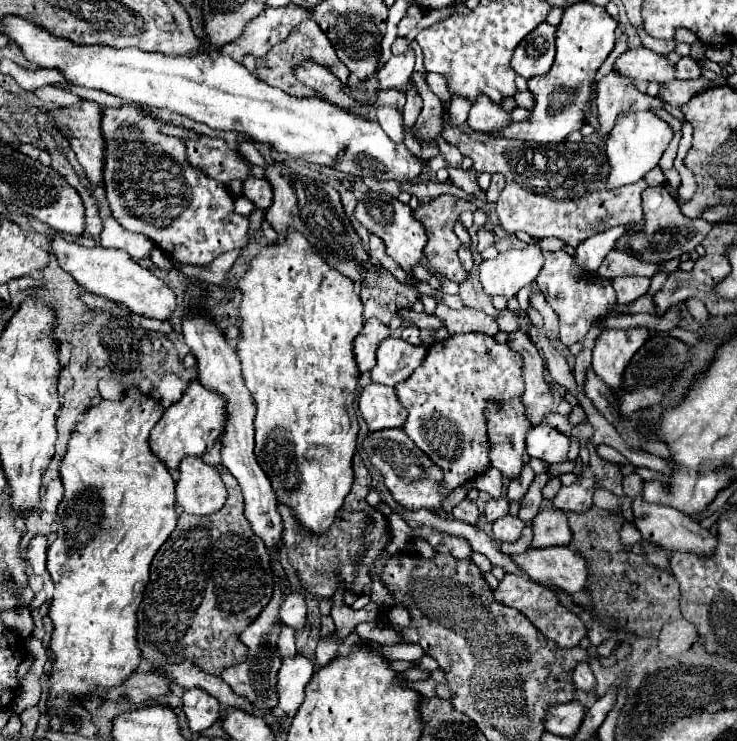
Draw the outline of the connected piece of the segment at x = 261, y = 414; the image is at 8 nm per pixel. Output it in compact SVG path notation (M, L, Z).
M289 230L287 238L279 238L277 244L261 250L259 256L255 256L251 260L251 268L245 274L245 278L239 282L239 288L243 292L243 300L241 300L241 336L243 340L237 344L237 352L243 364L243 380L255 400L257 406L257 416L255 416L255 456L259 466L263 468L263 472L267 472L273 490L279 498L281 504L289 506L291 512L295 514L295 518L313 534L325 534L331 524L337 518L337 512L341 510L345 496L351 492L353 486L353 454L357 448L357 432L359 432L359 420L355 414L355 402L357 402L357 384L359 384L359 368L357 368L357 360L355 360L355 352L353 352L353 342L359 336L359 332L363 330L363 304L359 300L359 294L355 292L355 284L349 282L349 278L345 278L343 274L337 274L337 270L329 268L325 264L325 260L313 250L313 246L295 230Z

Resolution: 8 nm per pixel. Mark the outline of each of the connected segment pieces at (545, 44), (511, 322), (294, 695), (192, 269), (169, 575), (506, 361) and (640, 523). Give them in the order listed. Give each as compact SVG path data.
M541 22L537 30L527 34L513 52L511 68L523 76L531 78L549 72L555 60L555 26Z
M503 308L497 312L497 324L499 324L499 330L501 332L517 332L519 330L519 320L521 320L521 312L515 312L515 310L509 310L509 308Z
M303 654L295 658L287 658L277 676L277 708L285 712L289 720L293 720L299 704L303 702L303 690L313 676L313 662Z
M233 250L233 252L225 252L221 254L219 258L215 258L211 262L211 266L207 268L197 268L197 266L179 266L177 262L173 262L173 266L177 270L181 270L185 276L189 278L195 278L195 280L203 280L207 284L213 284L213 286L221 286L225 284L225 278L227 278L227 272L231 270L231 266L235 264L235 260L241 256L241 250Z
M227 470L221 474L229 492L225 508L211 516L179 514L177 528L151 562L151 578L137 610L137 640L149 664L193 658L205 672L221 676L225 668L245 662L249 650L239 636L273 596L267 548L245 518L237 480Z
M469 332L435 342L427 350L423 364L405 382L395 386L399 402L409 412L403 430L445 470L445 486L465 484L489 468L487 404L501 404L523 396L525 380L521 366L521 354L509 342L499 342L483 332Z
M629 474L623 478L623 490L625 496L629 496L633 514L635 514L635 526L641 532L643 540L647 542L655 542L663 548L673 548L673 550L681 550L681 552L693 552L693 554L711 554L713 546L715 546L715 536L709 534L709 530L701 528L699 524L695 524L689 516L681 514L677 508L671 506L663 506L663 504L649 504L643 498L643 478L639 474Z

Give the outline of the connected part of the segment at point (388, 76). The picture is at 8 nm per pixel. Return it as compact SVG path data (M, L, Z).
M411 48L401 56L391 56L391 60L377 72L379 86L383 90L405 88L407 82L411 80L413 66L415 66L415 56L413 56Z

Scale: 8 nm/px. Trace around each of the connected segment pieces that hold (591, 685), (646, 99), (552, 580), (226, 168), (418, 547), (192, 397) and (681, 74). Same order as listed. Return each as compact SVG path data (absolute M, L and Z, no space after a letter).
M585 662L577 664L577 668L573 672L573 682L575 682L575 686L579 690L585 690L585 692L595 694L595 676L593 676L589 664L585 664Z
M609 72L599 80L595 90L595 104L601 122L601 136L607 136L619 114L629 110L663 110L665 102L659 96L645 96L639 92L627 76L619 72Z
M553 546L513 554L513 560L539 584L557 586L569 594L583 592L589 580L587 560L569 546Z
M201 136L199 140L185 140L185 144L191 166L205 170L219 182L245 182L251 174L249 160L239 150L231 150L225 140Z
M411 538L410 541L414 543L414 550L424 558L431 559L435 556L435 550L427 541L422 538Z
M199 380L189 382L187 390L183 392L181 400L173 406L169 406L163 414L163 418L157 422L157 426L151 430L151 450L161 460L165 460L169 470L175 470L185 456L203 456L213 448L213 444L221 438L225 432L225 422L229 416L225 398L219 392L209 392Z
M689 56L681 58L675 66L677 66L677 78L679 80L689 80L689 78L699 78L701 76L701 66Z

